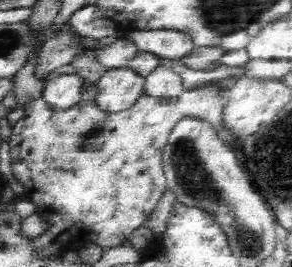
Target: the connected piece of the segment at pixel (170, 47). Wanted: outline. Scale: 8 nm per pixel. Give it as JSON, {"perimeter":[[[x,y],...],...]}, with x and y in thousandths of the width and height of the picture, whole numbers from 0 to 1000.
{"perimeter":[[[476,109],[428,124],[425,142],[449,146],[476,191],[524,199],[551,221],[586,228],[634,213],[664,176],[658,142],[640,124],[586,109]]]}

